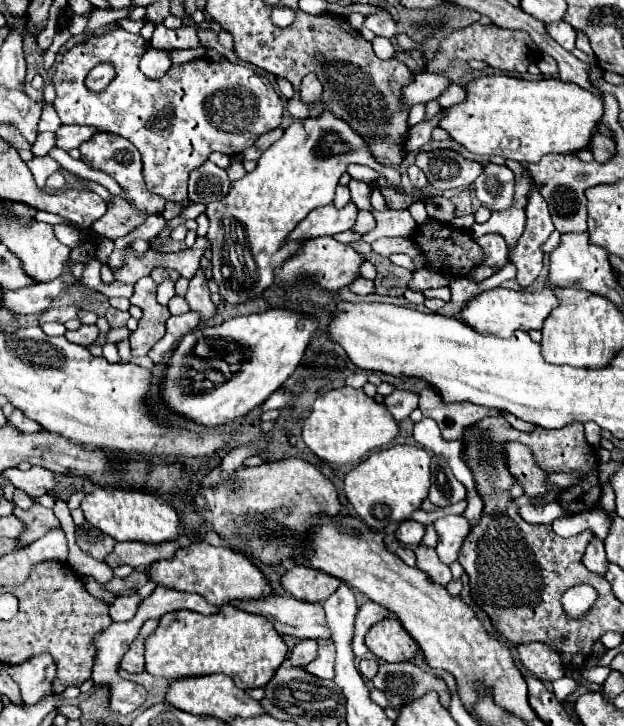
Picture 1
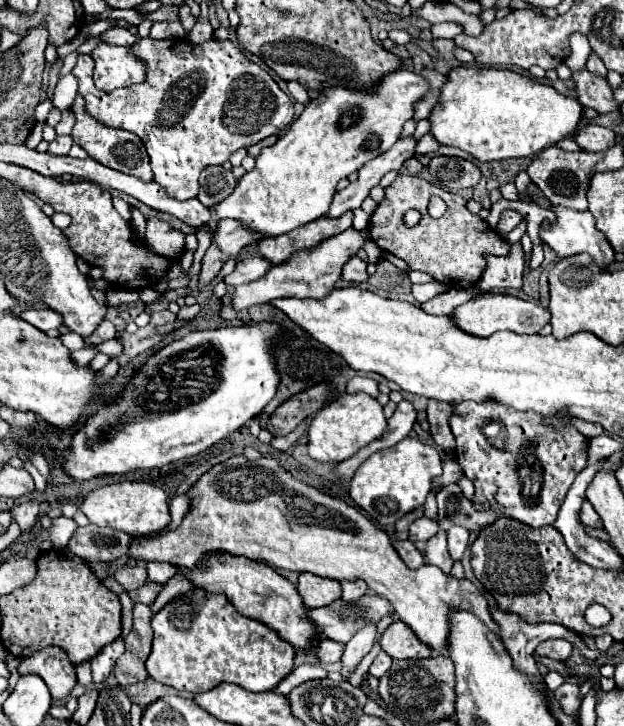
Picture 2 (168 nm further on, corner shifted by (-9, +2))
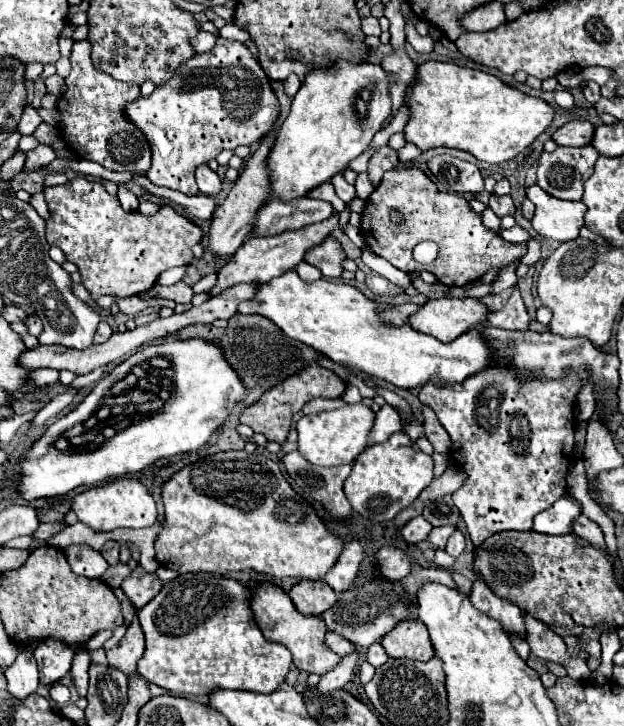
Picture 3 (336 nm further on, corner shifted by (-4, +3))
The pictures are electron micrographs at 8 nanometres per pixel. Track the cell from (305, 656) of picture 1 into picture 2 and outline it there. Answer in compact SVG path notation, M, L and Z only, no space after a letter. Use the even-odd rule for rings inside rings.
M324 637L318 645L316 657L320 663L336 663L336 661L340 661L342 653L344 653L344 643L338 643L338 641Z

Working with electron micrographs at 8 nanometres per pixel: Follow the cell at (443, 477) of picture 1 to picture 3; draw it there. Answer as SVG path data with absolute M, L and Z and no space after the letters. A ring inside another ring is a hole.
M451 494L441 496L433 500L431 504L427 504L423 510L423 518L431 522L433 526L445 526L445 524L459 526L461 524L461 512L457 512L457 506L453 504Z

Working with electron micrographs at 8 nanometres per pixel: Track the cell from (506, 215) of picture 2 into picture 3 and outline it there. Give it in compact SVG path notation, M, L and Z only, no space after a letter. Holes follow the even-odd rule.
M491 194L487 206L489 206L499 218L503 218L503 216L515 216L515 204L513 204L511 196L495 196L495 194Z

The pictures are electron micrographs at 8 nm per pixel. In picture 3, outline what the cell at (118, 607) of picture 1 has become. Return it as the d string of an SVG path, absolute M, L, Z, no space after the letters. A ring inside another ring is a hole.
M135 568L131 576L121 584L121 590L139 610L157 596L157 592L161 590L161 580L157 578L157 574L147 574L141 568Z

